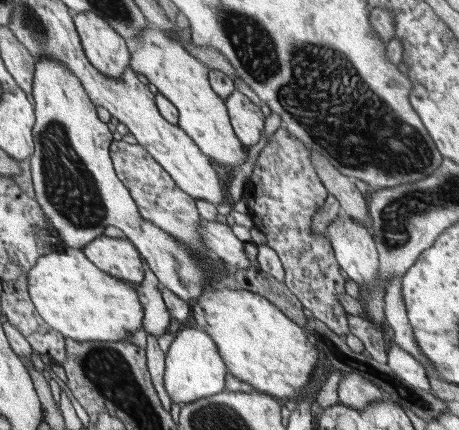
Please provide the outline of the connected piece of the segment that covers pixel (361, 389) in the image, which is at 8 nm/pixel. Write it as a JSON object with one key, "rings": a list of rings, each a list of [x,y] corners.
{"rings":[[[343,373],[343,378],[338,382],[338,403],[342,406],[355,408],[360,411],[371,401],[383,399],[384,393],[363,375]]]}

